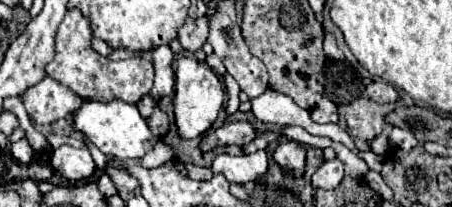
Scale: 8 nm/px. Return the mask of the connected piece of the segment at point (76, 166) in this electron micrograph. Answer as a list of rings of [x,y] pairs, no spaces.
[[[61,145],[51,155],[51,167],[59,171],[65,179],[79,181],[89,179],[95,173],[95,161],[87,149],[77,149],[71,145]]]

